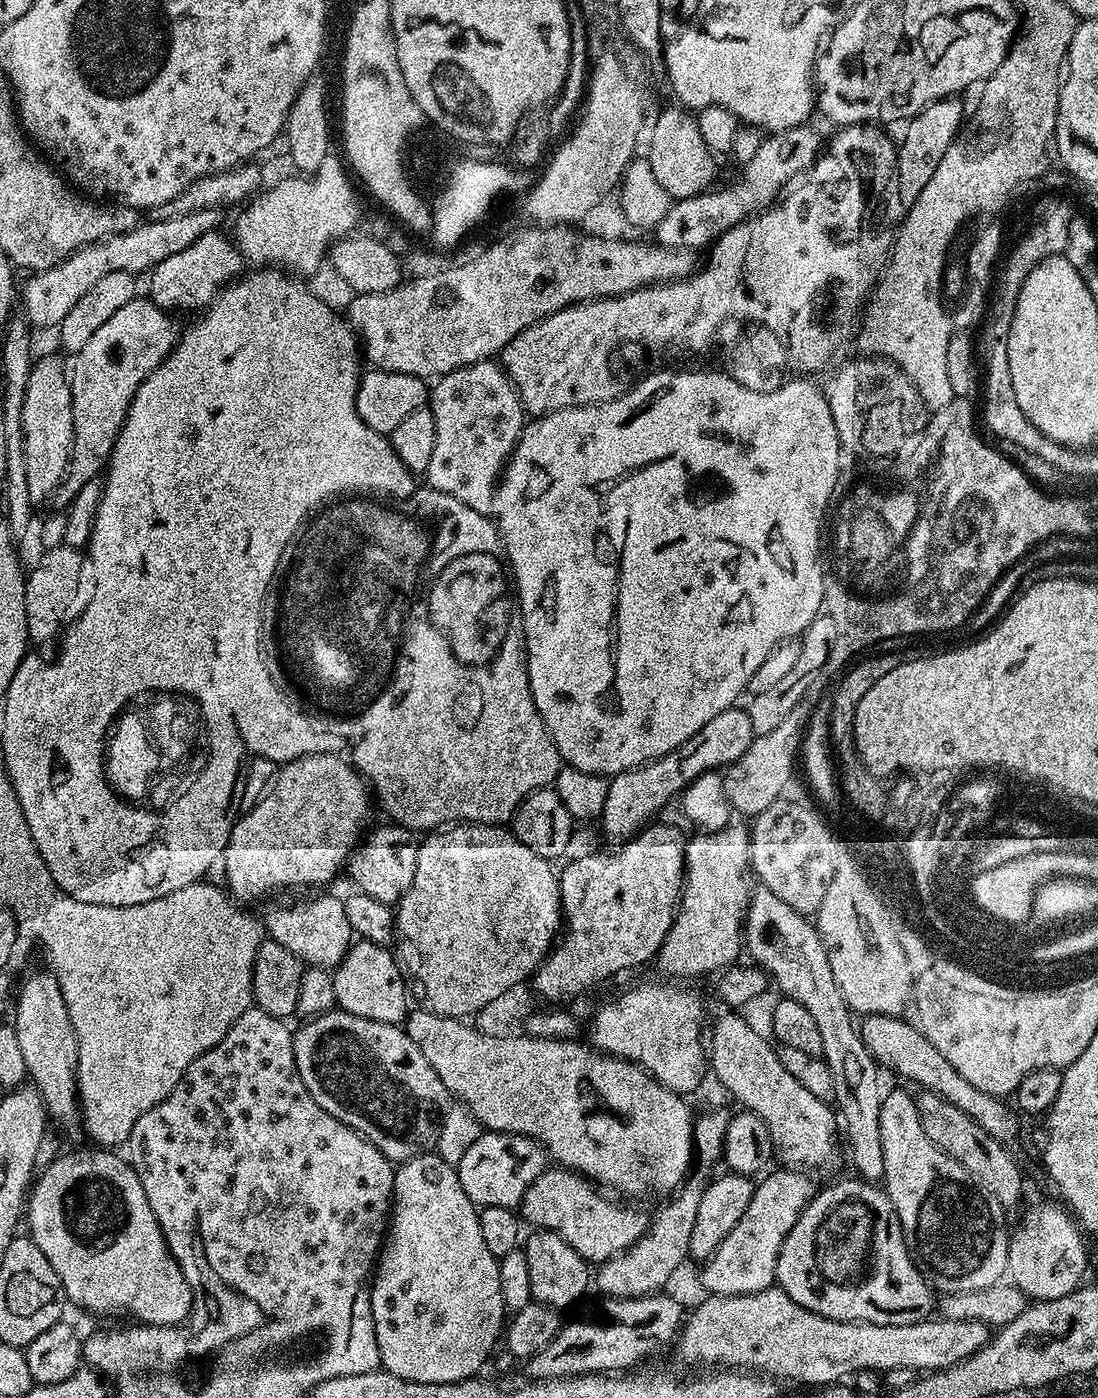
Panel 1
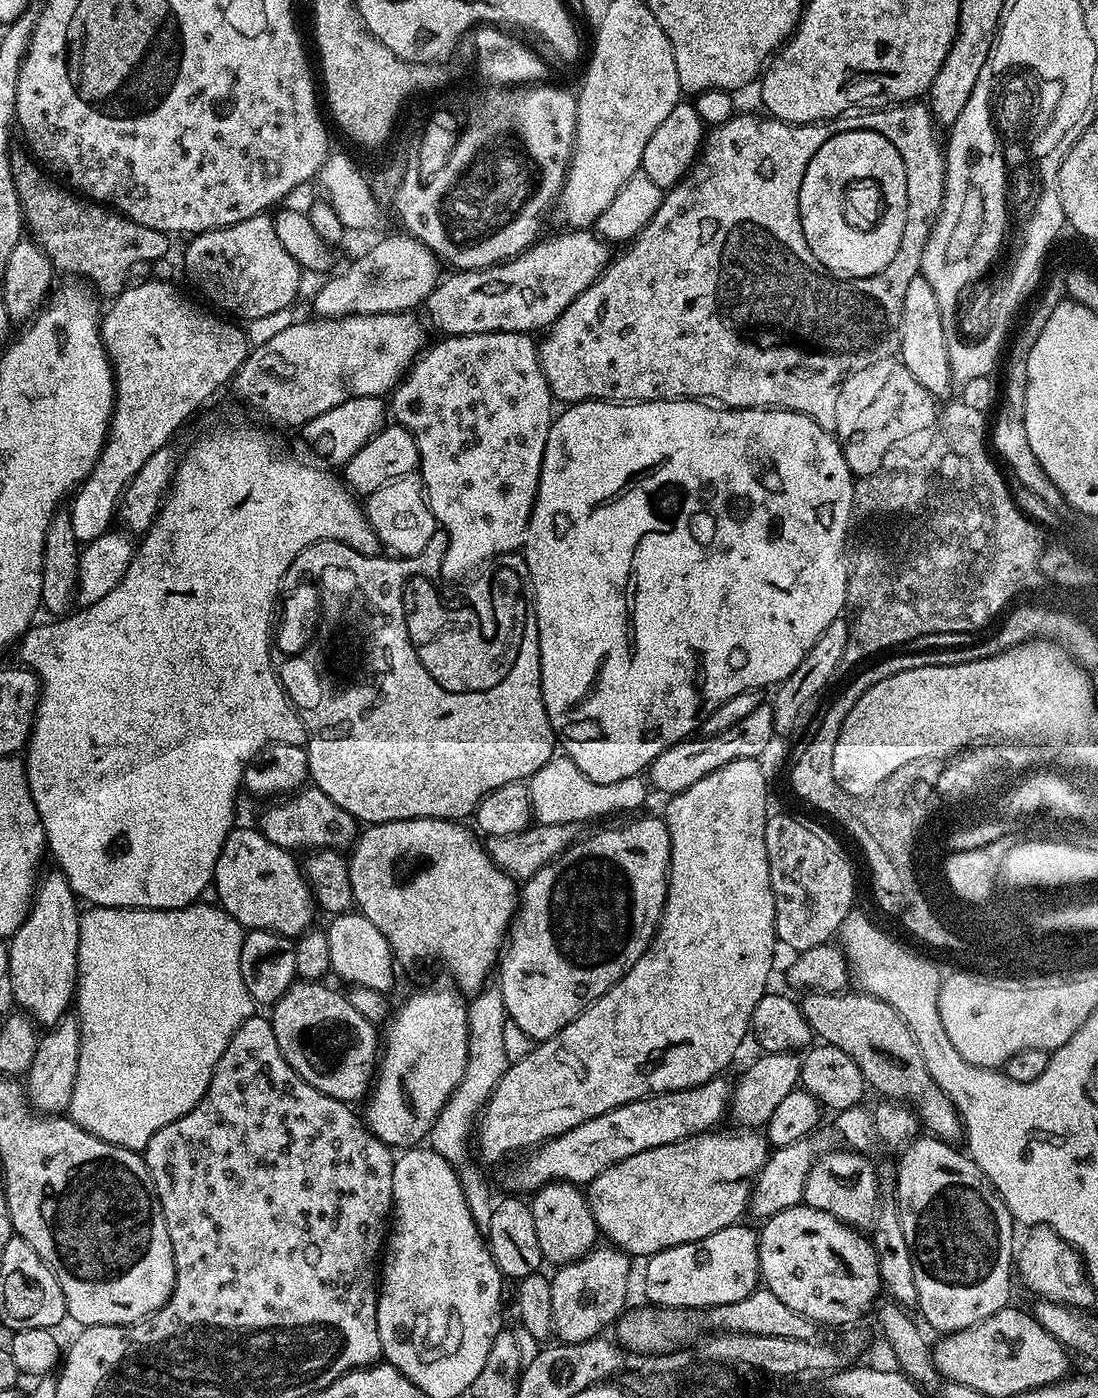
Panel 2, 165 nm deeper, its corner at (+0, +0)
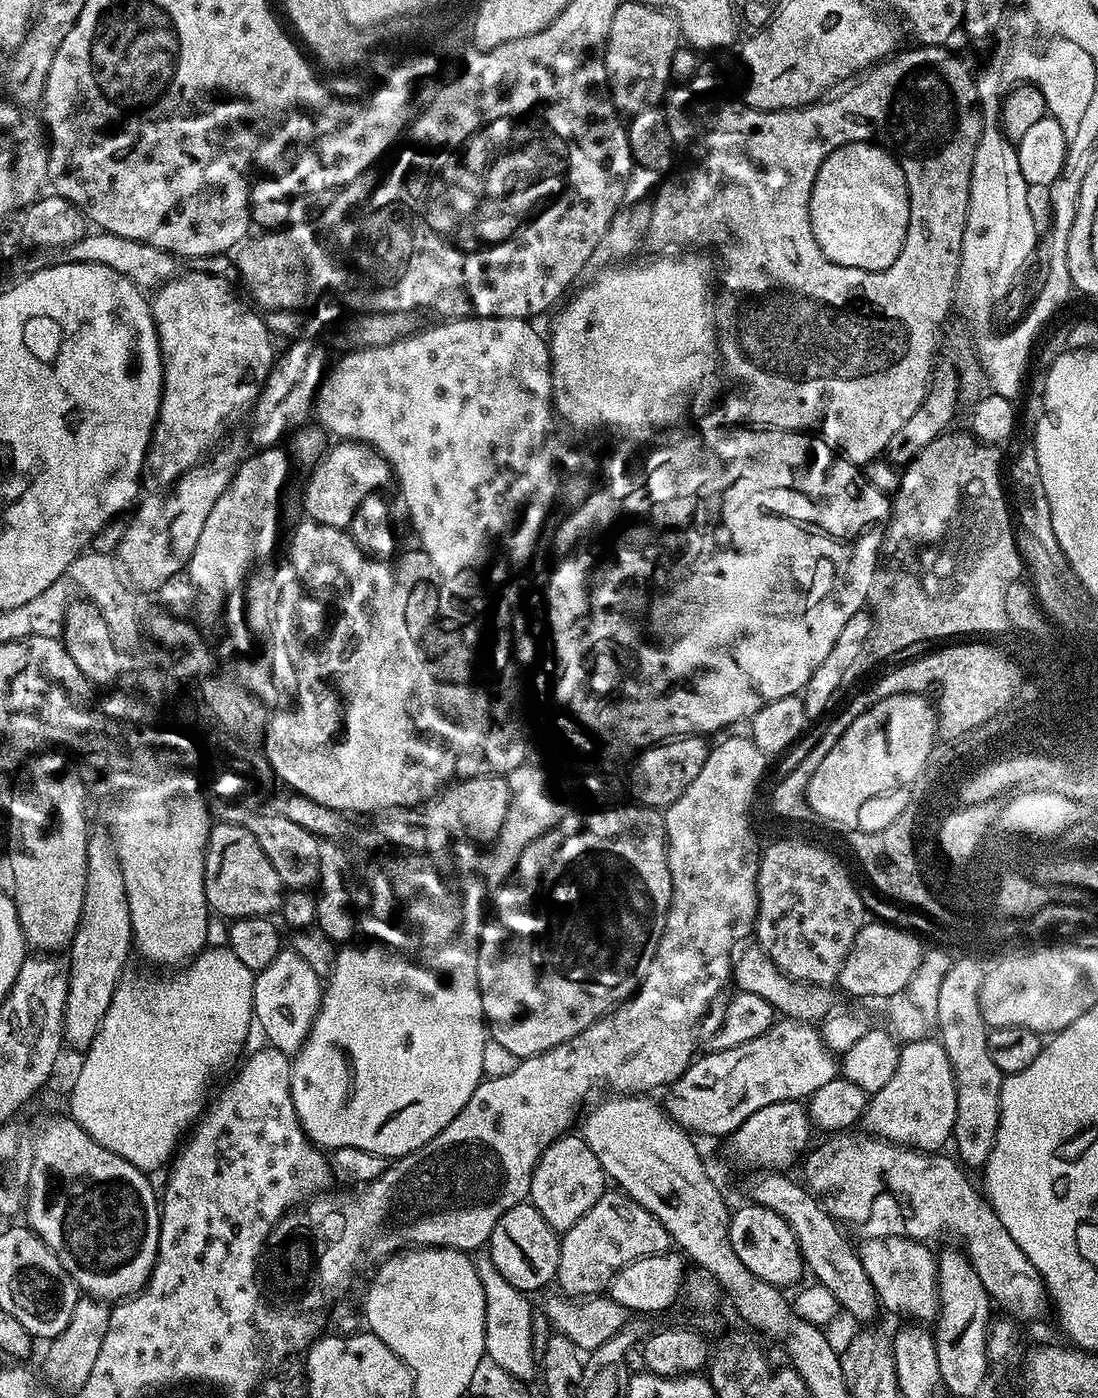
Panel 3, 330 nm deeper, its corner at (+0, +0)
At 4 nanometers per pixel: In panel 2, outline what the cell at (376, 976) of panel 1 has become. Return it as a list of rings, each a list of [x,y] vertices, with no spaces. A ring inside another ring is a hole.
[[[358,910],[333,915],[329,920],[332,921],[326,925],[326,931],[330,942],[332,972],[340,975],[345,985],[357,984],[370,992],[387,993],[392,984],[394,957],[382,930],[378,930],[378,926],[374,926],[374,922],[370,922],[370,918]]]

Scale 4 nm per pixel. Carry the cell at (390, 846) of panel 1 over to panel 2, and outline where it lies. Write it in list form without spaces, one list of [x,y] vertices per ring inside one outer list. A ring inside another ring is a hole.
[[[305,786],[283,798],[273,799],[260,812],[258,827],[264,837],[273,844],[282,846],[288,851],[296,848],[315,850],[318,848],[332,848],[344,850],[355,843],[358,835],[358,821],[338,802],[330,802],[322,790],[315,786]]]

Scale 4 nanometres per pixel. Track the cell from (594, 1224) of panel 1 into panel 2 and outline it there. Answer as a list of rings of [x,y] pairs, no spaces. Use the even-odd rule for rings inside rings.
[[[713,1130],[711,1132],[699,1132],[697,1136],[687,1136],[685,1140],[678,1142],[670,1142],[666,1146],[654,1146],[650,1150],[642,1150],[642,1154],[634,1154],[630,1158],[626,1158],[622,1162],[610,1165],[604,1168],[602,1174],[598,1174],[598,1178],[594,1178],[586,1185],[586,1195],[588,1205],[590,1206],[590,1214],[594,1214],[594,1222],[596,1223],[597,1233],[607,1243],[622,1249],[628,1253],[629,1257],[647,1258],[658,1254],[662,1250],[666,1250],[670,1246],[682,1246],[686,1242],[694,1242],[706,1238],[710,1234],[714,1234],[718,1230],[722,1230],[726,1226],[737,1223],[741,1219],[743,1212],[747,1213],[750,1208],[752,1199],[752,1184],[758,1178],[758,1174],[762,1170],[762,1166],[767,1162],[770,1155],[770,1145],[768,1137],[760,1130],[735,1130],[736,1132],[720,1132],[721,1130]]]

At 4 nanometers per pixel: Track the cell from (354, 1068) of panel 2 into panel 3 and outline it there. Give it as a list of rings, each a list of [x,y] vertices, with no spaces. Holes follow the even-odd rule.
[[[282,950],[266,966],[266,970],[255,973],[252,981],[252,993],[254,994],[254,1010],[252,1011],[255,1023],[258,1028],[264,1031],[264,1036],[271,1047],[285,1054],[295,1054],[299,1052],[304,1044],[304,1039],[312,1033],[312,1023],[320,1009],[320,998],[322,995],[322,977],[314,974],[310,966],[303,958],[298,958],[298,954],[291,950]]]

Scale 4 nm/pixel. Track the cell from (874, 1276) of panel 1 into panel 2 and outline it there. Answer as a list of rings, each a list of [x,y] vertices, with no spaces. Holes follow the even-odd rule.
[[[803,1202],[767,1217],[761,1224],[764,1225],[758,1228],[760,1279],[763,1287],[774,1294],[774,1298],[786,1302],[790,1310],[798,1310],[798,1314],[816,1321],[820,1326],[852,1326],[859,1321],[856,1319],[863,1312],[873,1311],[877,1303],[876,1295],[881,1295],[882,1285],[876,1252],[872,1249],[871,1239],[863,1231],[843,1224],[838,1218],[817,1208],[810,1208]]]

